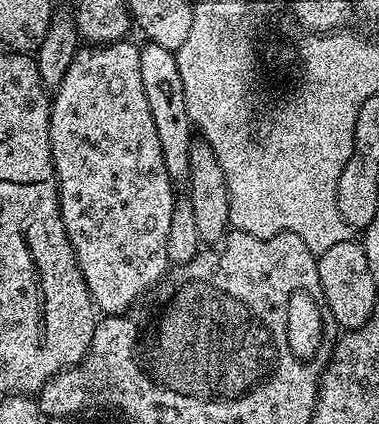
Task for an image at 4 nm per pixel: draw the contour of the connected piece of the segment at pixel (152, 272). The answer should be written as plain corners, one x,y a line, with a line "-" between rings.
121,40
107,44
88,44
77,50
76,59
70,64
66,76
61,80
58,89
55,91
49,132
52,159
56,165
56,184
60,188
62,224
66,228
68,239
76,253
76,259
80,265
82,276
88,285
88,290
92,293
92,301
105,315
123,314
133,305
131,302
139,294
146,293
152,285
153,289
170,269
166,242
167,237
170,236
170,220
174,216
174,204
176,203
174,193
172,194
174,183
168,174
166,160
162,156
162,144
158,144
158,132
154,128
154,116
150,114
146,88
142,88
140,46
137,43
132,43
132,40

